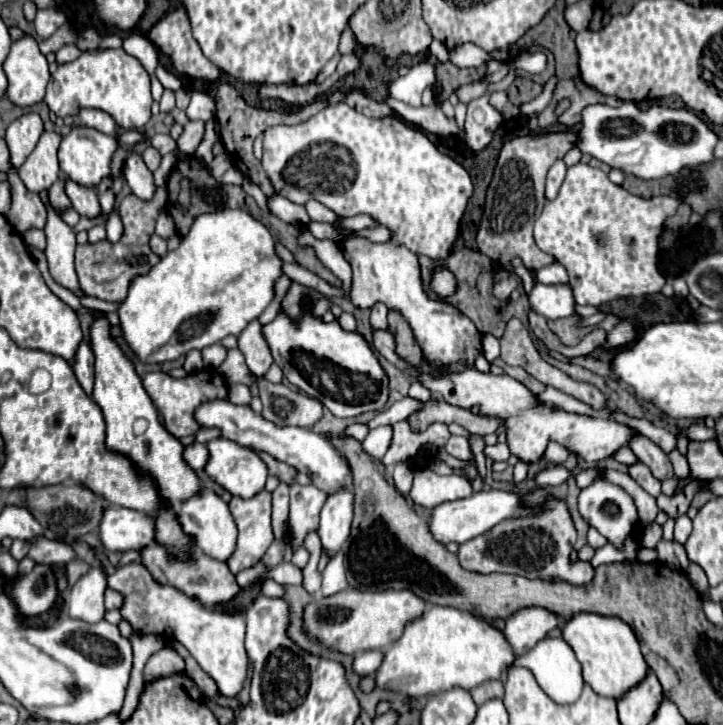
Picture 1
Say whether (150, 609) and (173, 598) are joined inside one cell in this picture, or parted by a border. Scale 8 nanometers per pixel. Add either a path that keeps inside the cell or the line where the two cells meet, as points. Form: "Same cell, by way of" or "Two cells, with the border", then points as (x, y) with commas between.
Same cell, by way of (161, 605)

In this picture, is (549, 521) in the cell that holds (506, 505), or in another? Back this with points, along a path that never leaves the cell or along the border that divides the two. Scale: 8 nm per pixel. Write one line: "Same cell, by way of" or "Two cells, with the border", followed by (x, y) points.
Two cells, with the border (481, 536), (493, 530), (494, 526), (501, 524), (503, 521), (539, 516), (545, 510), (542, 505), (524, 502), (521, 495)

